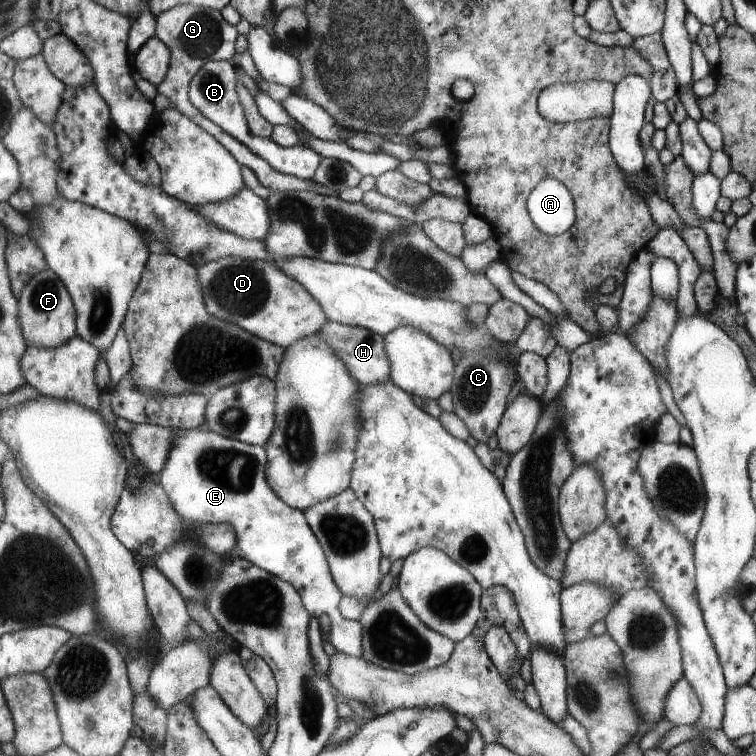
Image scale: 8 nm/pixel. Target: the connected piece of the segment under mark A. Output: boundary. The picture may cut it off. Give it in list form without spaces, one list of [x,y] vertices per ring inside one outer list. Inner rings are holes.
[[[555,178],[541,180],[527,200],[530,218],[547,235],[566,232],[574,224],[574,210],[570,191]]]

